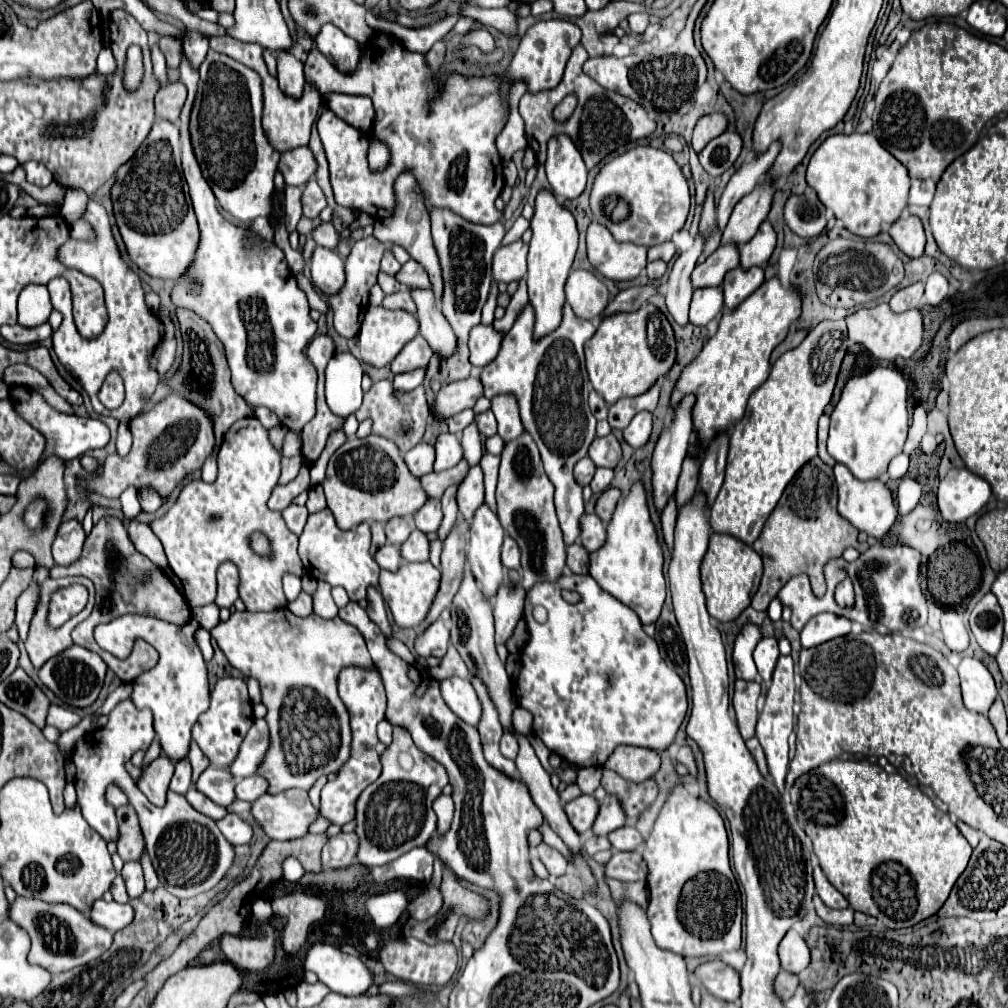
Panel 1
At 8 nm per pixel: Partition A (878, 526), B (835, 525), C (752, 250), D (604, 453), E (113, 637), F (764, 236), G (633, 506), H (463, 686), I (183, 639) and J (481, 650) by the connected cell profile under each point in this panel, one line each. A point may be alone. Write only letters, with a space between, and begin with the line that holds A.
A
B
C F
D
E I
G
H
J

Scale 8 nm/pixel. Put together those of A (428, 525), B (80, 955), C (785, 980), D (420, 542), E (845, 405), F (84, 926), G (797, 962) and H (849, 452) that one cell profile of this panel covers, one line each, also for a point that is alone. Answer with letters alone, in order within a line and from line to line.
A
B F
C
D
E H
G

